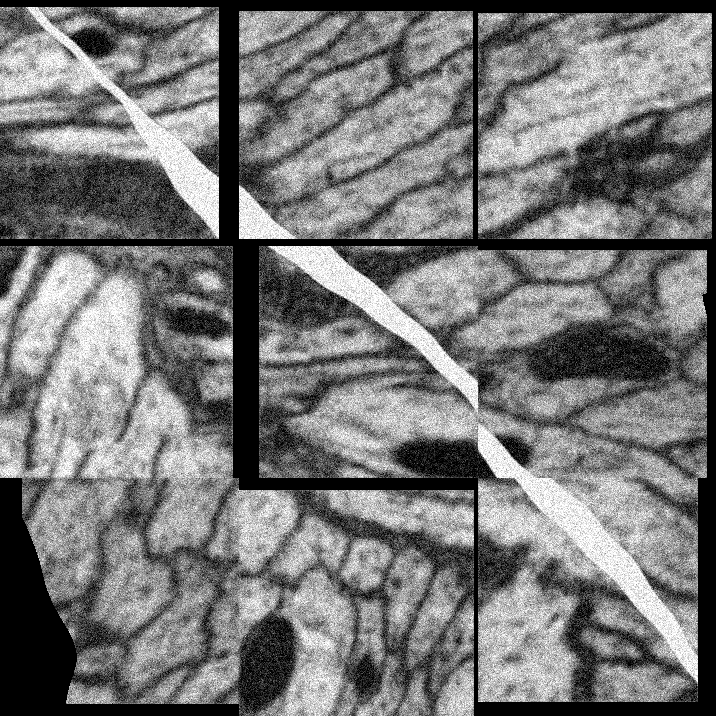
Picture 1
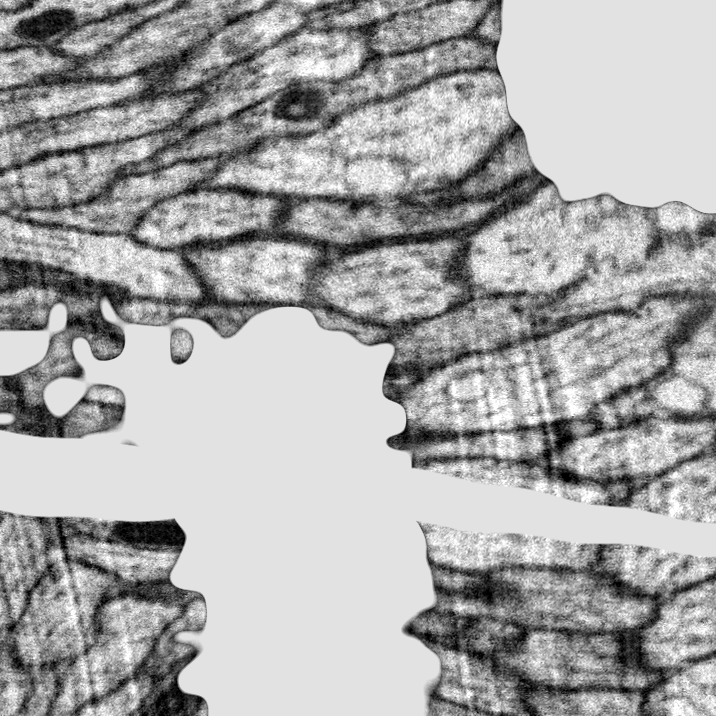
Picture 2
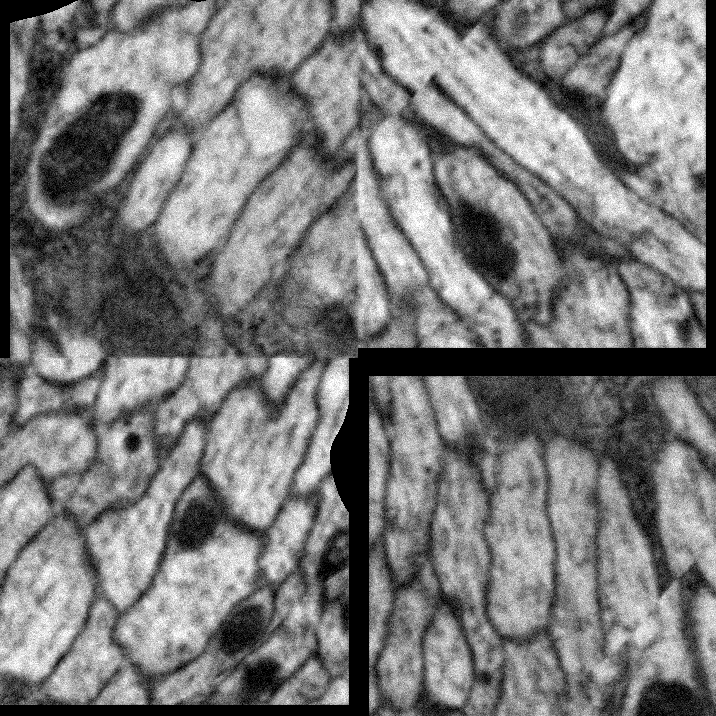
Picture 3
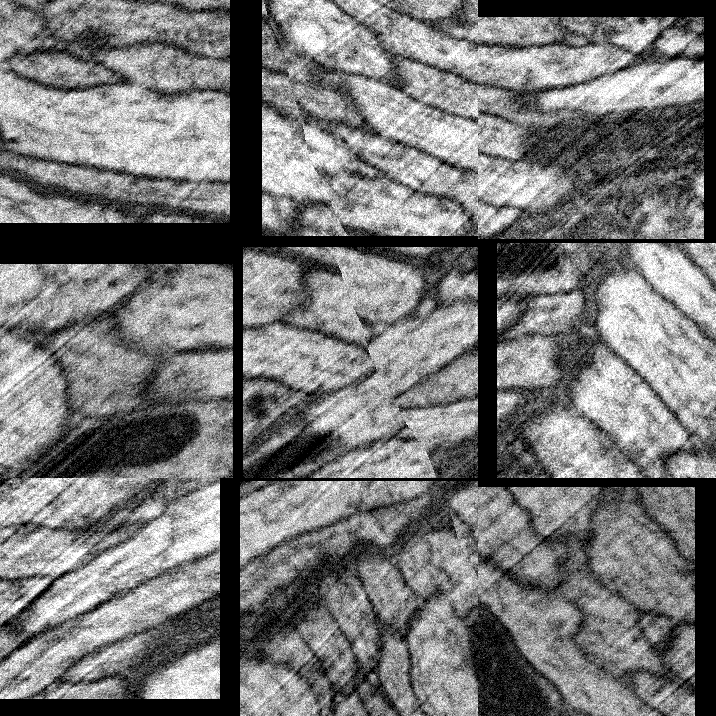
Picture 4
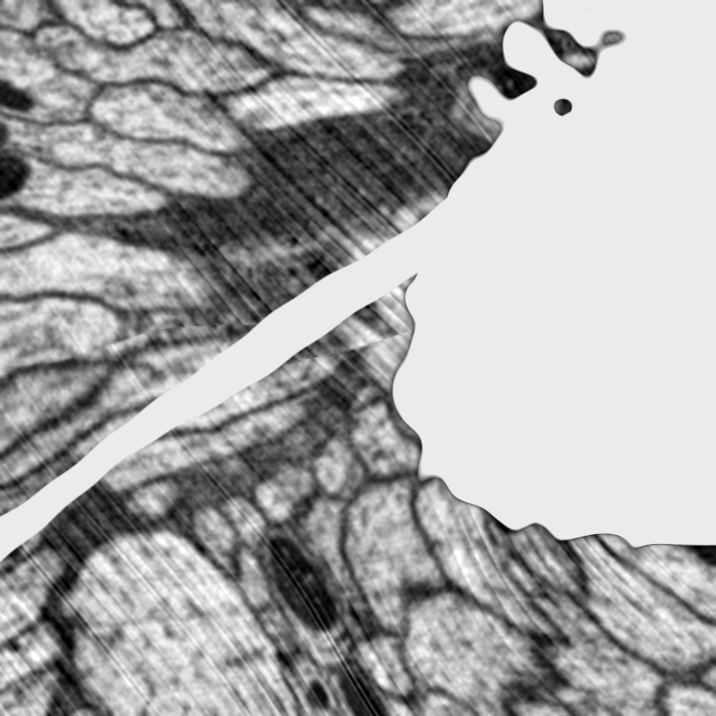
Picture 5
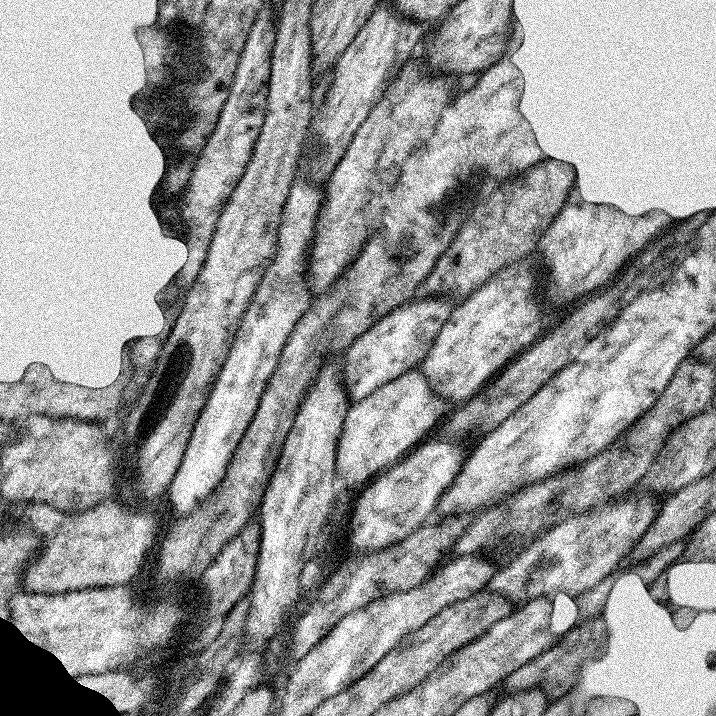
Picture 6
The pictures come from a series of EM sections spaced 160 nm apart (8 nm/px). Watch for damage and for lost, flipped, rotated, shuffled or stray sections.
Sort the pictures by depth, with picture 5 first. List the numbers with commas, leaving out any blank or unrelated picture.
5, 3, 1, 4, 6, 2

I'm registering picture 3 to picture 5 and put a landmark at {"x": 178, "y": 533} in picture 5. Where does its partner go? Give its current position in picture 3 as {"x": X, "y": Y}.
{"x": 577, "y": 135}

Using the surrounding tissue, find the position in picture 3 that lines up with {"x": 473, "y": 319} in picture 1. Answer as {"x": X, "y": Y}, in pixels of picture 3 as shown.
{"x": 713, "y": 467}

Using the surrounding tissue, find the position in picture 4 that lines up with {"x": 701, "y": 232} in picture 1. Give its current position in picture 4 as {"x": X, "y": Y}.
{"x": 0, "y": 319}

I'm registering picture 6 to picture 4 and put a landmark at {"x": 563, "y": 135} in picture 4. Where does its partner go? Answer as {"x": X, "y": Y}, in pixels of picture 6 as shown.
{"x": 398, "y": 680}

